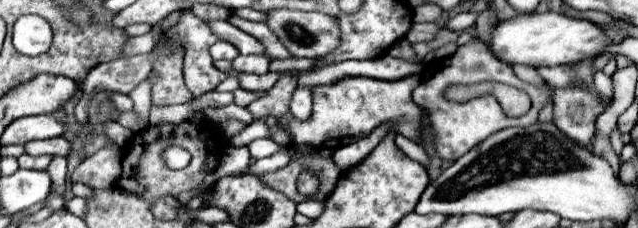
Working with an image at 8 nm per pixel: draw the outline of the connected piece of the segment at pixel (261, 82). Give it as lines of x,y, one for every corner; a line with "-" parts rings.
233,72
232,74
240,78
240,83
243,83
244,90
251,92
268,91
273,87
273,85
275,85
275,81
281,77
281,73
265,73
265,75
256,75

